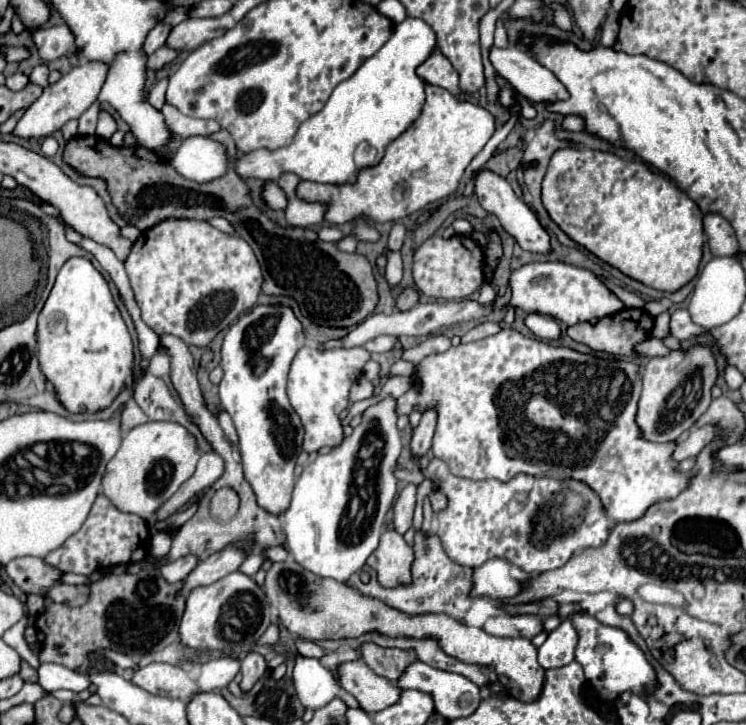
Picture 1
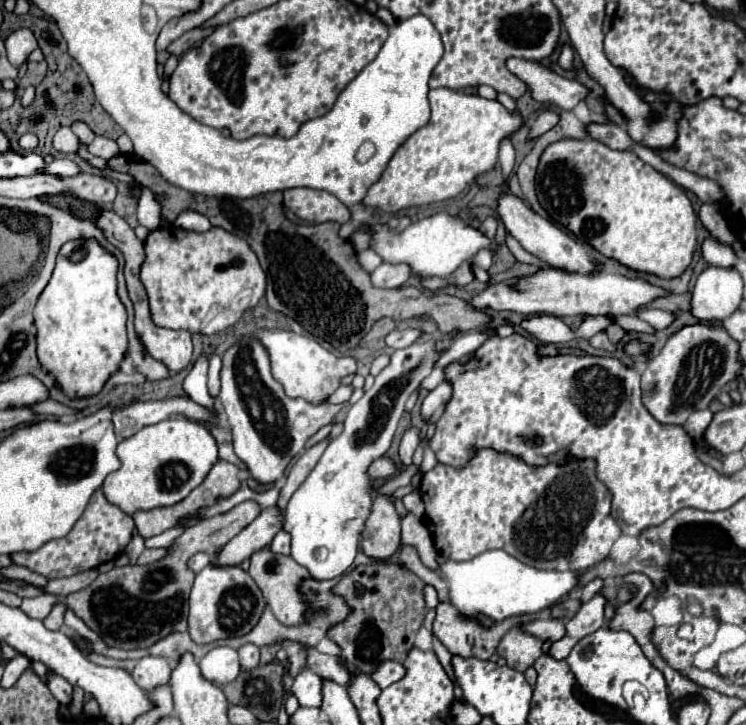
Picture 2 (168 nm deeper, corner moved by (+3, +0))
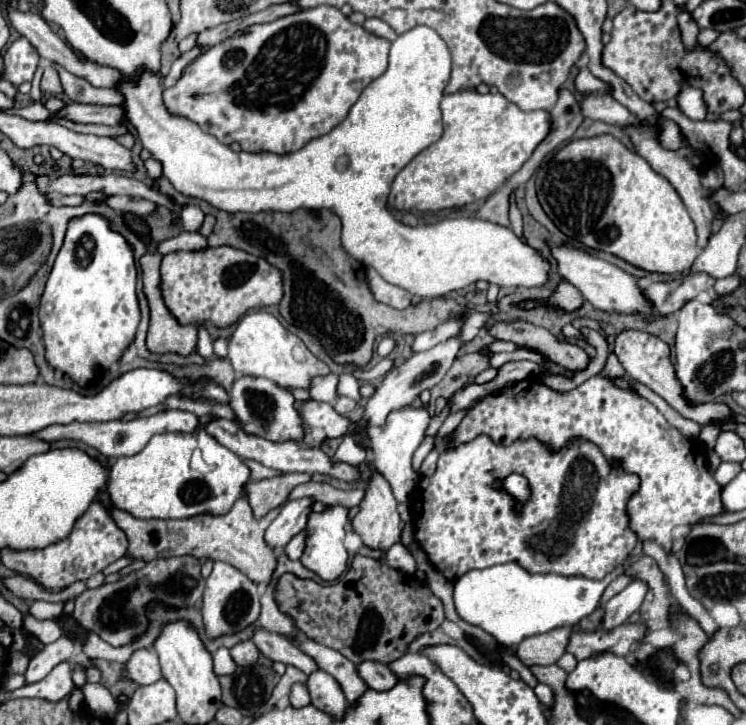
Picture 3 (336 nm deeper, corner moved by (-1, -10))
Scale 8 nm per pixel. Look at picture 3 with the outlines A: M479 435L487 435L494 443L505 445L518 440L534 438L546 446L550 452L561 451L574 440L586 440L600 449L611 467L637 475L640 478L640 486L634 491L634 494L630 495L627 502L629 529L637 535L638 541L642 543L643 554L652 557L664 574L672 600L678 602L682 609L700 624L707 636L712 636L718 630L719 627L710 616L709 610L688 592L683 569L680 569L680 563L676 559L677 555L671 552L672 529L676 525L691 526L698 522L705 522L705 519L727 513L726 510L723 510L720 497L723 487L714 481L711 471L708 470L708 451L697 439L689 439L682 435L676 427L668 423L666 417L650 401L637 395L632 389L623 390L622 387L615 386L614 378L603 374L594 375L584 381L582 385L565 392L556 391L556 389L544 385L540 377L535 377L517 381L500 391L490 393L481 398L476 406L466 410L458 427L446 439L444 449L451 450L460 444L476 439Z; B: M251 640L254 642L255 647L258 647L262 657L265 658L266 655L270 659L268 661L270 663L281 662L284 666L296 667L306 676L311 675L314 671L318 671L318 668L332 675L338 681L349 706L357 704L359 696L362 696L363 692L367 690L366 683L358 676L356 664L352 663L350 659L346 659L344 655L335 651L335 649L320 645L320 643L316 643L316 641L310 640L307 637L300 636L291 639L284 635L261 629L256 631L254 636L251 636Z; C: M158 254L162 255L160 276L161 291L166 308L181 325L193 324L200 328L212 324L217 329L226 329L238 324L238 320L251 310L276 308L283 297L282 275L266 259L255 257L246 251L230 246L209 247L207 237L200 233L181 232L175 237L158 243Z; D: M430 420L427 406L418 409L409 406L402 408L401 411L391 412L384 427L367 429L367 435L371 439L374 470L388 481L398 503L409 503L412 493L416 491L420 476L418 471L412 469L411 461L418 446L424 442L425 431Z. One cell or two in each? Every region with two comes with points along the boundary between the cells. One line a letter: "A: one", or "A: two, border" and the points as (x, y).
A: one
B: two, border (292, 639), (306, 653), (318, 667)
C: two, border (208, 245), (198, 250), (174, 250), (162, 256)
D: one

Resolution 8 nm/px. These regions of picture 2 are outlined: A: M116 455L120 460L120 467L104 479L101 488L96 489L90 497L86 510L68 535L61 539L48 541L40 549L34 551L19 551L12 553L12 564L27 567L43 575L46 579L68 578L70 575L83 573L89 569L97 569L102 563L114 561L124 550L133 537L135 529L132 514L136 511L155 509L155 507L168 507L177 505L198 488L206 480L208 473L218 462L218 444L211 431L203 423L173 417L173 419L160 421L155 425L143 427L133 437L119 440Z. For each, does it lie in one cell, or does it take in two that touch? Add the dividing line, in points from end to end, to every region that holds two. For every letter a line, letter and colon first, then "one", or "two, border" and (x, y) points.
A: two, border (101, 487), (102, 494), (110, 502), (131, 515)

